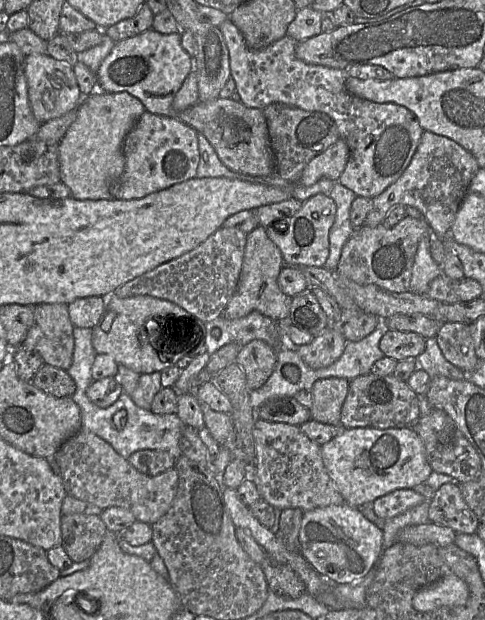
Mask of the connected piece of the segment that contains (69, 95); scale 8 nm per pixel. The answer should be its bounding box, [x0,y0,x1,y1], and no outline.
[25,54,84,124]

